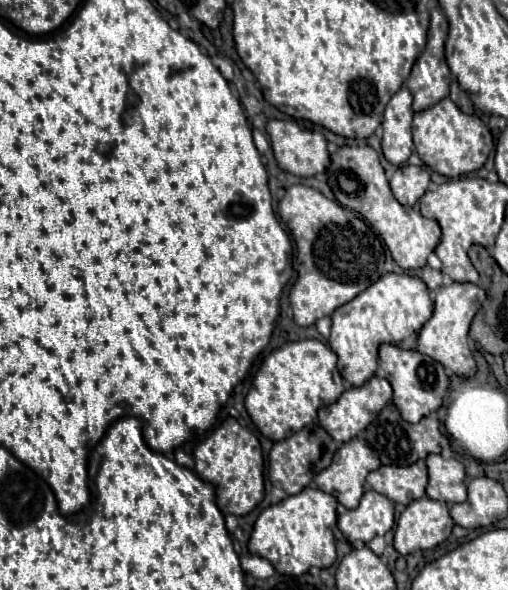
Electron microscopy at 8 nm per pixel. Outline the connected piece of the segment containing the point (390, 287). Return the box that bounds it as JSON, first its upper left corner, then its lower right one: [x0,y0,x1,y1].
[332,274,434,386]

